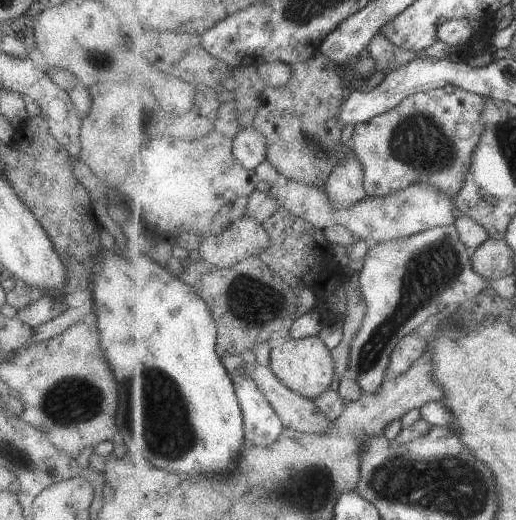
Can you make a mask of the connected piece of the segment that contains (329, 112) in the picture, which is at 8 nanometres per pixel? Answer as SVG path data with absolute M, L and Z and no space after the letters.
M318 51L309 61L304 63L293 63L292 79L280 87L266 85L265 90L258 97L260 103L256 104L257 114L254 117L253 126L264 133L268 141L267 160L276 167L276 171L292 181L299 181L325 189L328 178L336 169L339 163L344 163L348 157L357 155L350 142L342 142L342 129L346 126L340 123L338 115L342 113L344 103L349 98L350 93L344 93L344 81L336 69L336 64L332 63L324 53Z

